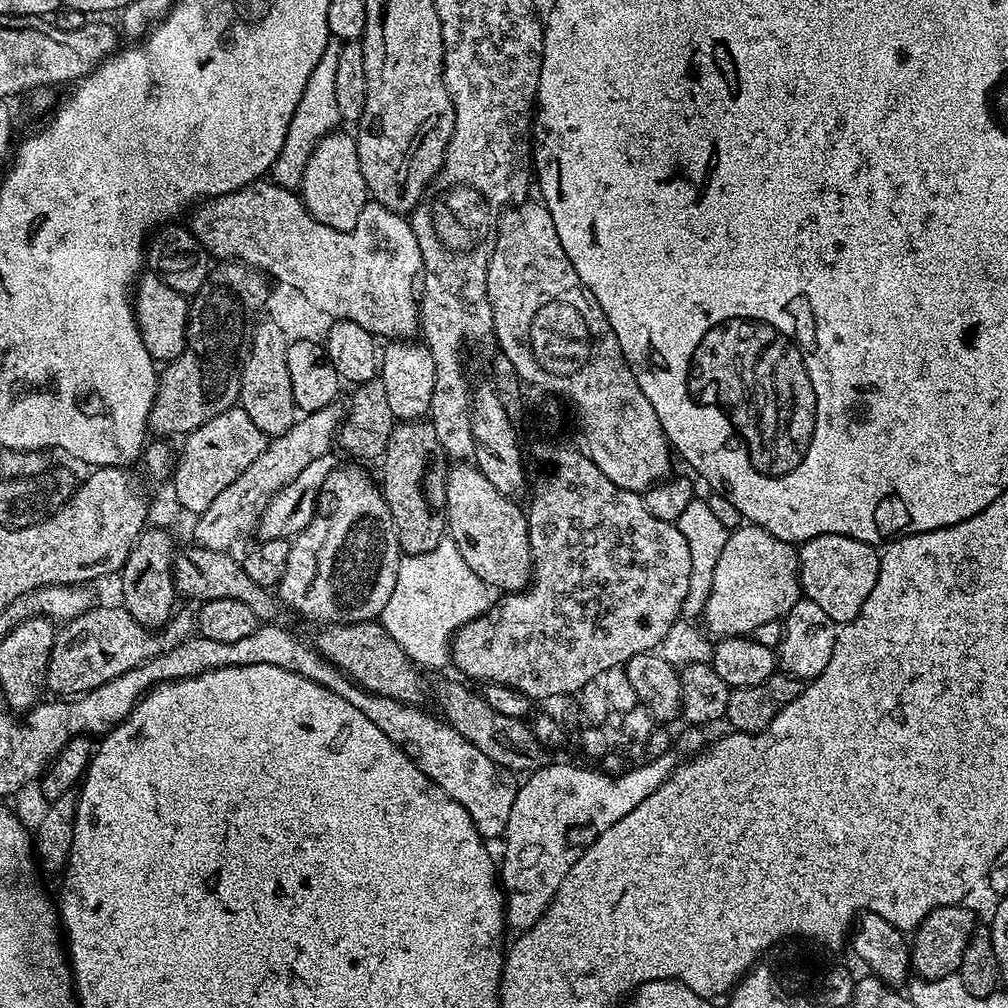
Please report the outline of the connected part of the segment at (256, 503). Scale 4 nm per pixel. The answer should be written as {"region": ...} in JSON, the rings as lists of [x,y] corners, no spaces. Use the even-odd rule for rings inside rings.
{"region":[[[339,403],[327,404],[322,410],[309,412],[301,415],[286,434],[271,437],[265,443],[262,454],[206,506],[206,510],[195,517],[196,525],[192,528],[192,536],[197,545],[202,548],[209,548],[214,552],[228,552],[231,544],[236,544],[248,531],[255,529],[260,523],[260,516],[264,513],[266,506],[276,493],[280,492],[314,458],[322,458],[333,451],[334,441],[337,439],[341,423],[344,419],[345,409],[339,408]]]}

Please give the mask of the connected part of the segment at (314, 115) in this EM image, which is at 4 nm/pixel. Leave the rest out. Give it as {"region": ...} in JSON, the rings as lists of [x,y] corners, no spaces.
{"region":[[[329,39],[326,50],[322,50],[322,58],[318,58],[318,66],[306,80],[306,90],[302,90],[302,102],[298,102],[298,110],[294,110],[294,118],[288,127],[286,142],[270,169],[270,176],[275,183],[283,188],[299,189],[304,178],[306,164],[310,162],[310,154],[314,154],[314,146],[329,132],[335,132],[341,127],[342,121],[338,114],[334,86],[338,71],[338,54],[341,41]]]}

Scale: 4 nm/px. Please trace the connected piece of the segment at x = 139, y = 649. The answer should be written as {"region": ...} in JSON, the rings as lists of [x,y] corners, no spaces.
{"region":[[[94,606],[78,618],[67,621],[57,631],[48,663],[47,687],[52,687],[57,697],[75,698],[102,686],[102,682],[110,682],[110,678],[118,678],[118,674],[126,674],[126,670],[142,666],[142,662],[154,658],[161,650],[174,650],[191,639],[196,631],[196,621],[191,611],[177,611],[162,630],[149,631],[122,606]]]}

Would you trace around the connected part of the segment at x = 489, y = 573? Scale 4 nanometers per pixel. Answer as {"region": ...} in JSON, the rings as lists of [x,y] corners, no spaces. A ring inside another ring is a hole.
{"region":[[[456,462],[448,469],[448,481],[446,482],[446,506],[444,507],[444,515],[448,517],[448,527],[446,529],[447,535],[454,542],[454,546],[458,546],[458,554],[462,554],[462,558],[466,558],[466,566],[470,566],[470,570],[474,570],[474,574],[478,574],[478,578],[482,578],[482,582],[488,585],[489,589],[499,591],[504,594],[511,594],[513,592],[523,592],[532,582],[532,551],[530,550],[530,534],[528,533],[528,518],[523,507],[519,508],[516,505],[517,501],[511,496],[504,496],[501,491],[497,489],[482,474],[472,462]]]}

